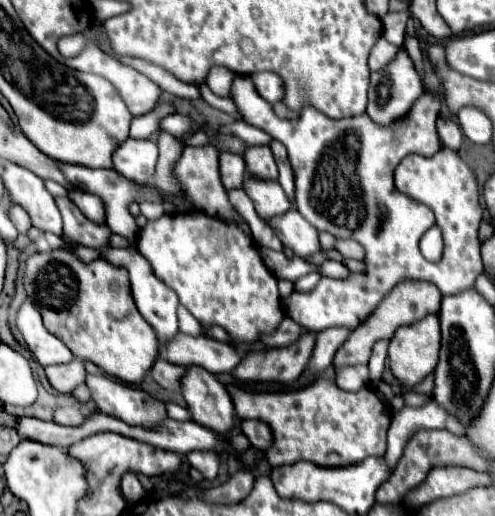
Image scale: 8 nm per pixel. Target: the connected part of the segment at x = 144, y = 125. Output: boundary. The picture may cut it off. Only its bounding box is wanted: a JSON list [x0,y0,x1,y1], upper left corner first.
[130,103,176,139]

